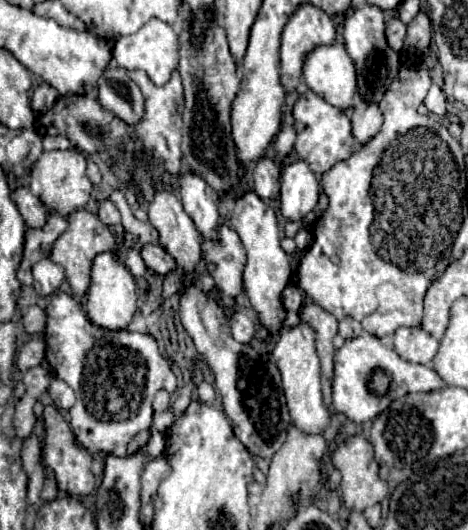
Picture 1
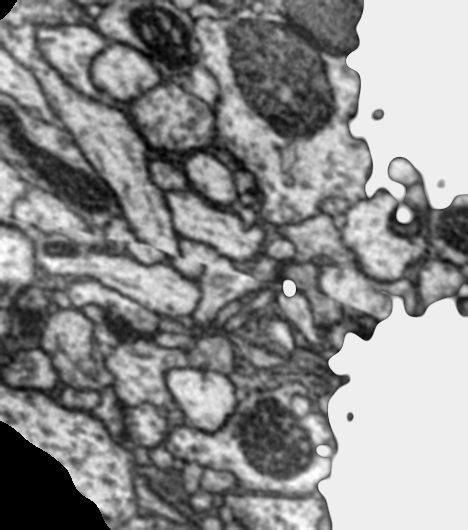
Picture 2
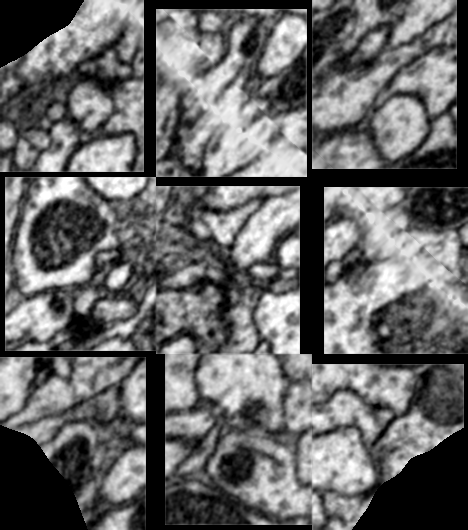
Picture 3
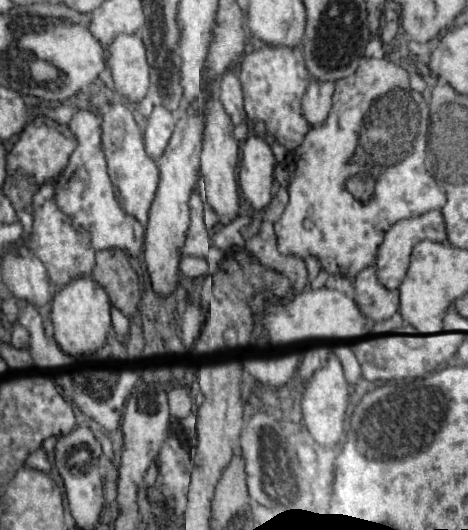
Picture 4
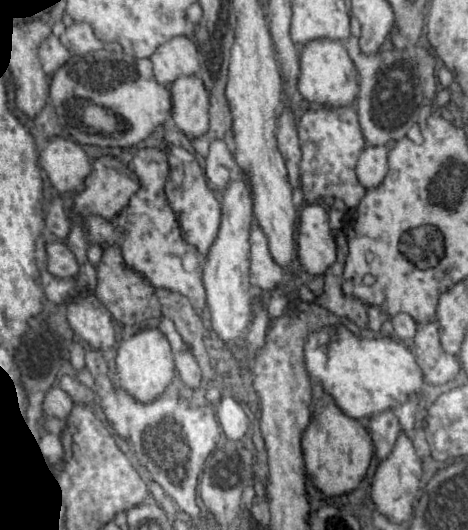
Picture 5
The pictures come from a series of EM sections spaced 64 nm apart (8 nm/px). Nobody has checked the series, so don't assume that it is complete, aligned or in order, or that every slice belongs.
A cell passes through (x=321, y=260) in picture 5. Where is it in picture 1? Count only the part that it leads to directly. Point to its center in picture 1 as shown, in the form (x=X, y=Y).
(x=300, y=187)

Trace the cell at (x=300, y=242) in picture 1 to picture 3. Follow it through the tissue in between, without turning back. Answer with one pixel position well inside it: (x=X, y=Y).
(x=334, y=270)

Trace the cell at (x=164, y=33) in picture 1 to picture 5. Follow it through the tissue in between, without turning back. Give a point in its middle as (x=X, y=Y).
(x=178, y=58)

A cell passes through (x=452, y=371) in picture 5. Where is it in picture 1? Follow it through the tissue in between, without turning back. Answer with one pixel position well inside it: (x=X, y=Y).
(x=414, y=345)

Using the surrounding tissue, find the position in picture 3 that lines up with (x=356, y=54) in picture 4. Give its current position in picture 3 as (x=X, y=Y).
(x=442, y=224)

